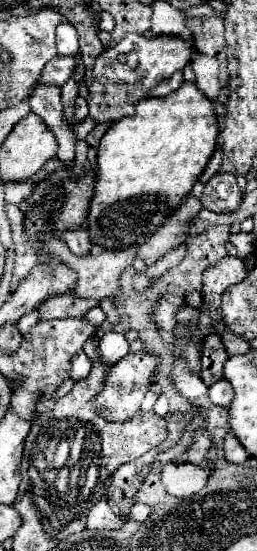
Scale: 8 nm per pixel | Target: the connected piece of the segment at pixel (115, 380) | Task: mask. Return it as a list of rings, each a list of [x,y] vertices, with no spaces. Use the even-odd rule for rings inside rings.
[[[129,353],[127,357],[123,357],[119,363],[113,365],[113,369],[107,375],[107,383],[103,387],[103,391],[95,397],[95,407],[97,411],[107,419],[107,421],[129,421],[129,417],[133,417],[133,413],[139,411],[141,401],[145,397],[145,393],[149,391],[155,371],[159,365],[159,357],[149,355],[149,353]]]

